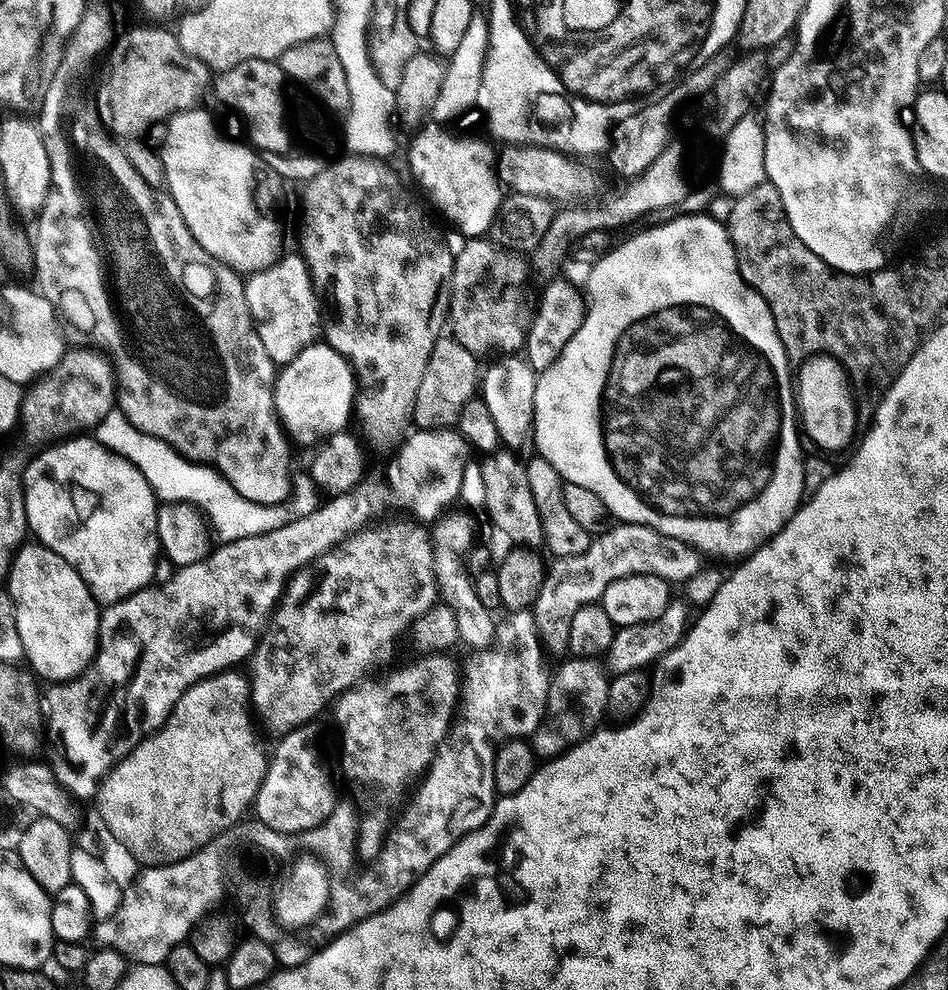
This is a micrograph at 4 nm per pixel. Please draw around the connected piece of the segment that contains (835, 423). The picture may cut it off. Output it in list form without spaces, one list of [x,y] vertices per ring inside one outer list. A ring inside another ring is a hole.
[[[817,354],[808,357],[799,368],[798,416],[802,421],[803,435],[807,439],[809,436],[820,447],[817,449],[828,454],[846,447],[848,443],[851,445],[852,435],[856,432],[856,400],[852,397],[853,381],[844,365],[835,356]]]

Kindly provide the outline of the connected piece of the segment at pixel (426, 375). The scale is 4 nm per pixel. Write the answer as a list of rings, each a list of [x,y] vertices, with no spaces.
[[[441,335],[436,341],[434,350],[426,362],[426,370],[422,370],[422,382],[418,382],[418,390],[414,398],[412,424],[425,432],[437,432],[440,428],[459,425],[460,415],[468,400],[473,399],[478,388],[477,357],[465,351],[456,343],[451,335]]]

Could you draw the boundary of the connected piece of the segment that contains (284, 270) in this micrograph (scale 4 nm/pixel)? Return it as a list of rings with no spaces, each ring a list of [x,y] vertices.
[[[287,255],[271,268],[251,273],[244,280],[244,293],[258,338],[262,338],[262,346],[266,346],[273,364],[289,364],[307,344],[317,339],[322,328],[322,308],[320,312],[316,305],[318,296],[308,278],[308,263],[303,255]]]

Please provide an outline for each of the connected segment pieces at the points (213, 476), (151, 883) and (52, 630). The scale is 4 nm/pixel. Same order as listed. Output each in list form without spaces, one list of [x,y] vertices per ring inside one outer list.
[[[119,410],[105,412],[103,420],[99,421],[95,428],[95,439],[99,440],[105,448],[126,457],[146,478],[146,482],[161,501],[187,502],[198,506],[210,521],[211,527],[218,530],[221,541],[241,540],[268,531],[270,521],[264,513],[267,511],[261,505],[242,498],[242,494],[238,494],[238,490],[234,490],[234,486],[230,486],[230,482],[215,468],[185,460],[165,440],[159,440],[138,430],[124,417],[123,412]]]
[[[201,850],[175,864],[145,867],[141,871],[144,873],[123,889],[116,913],[95,925],[94,940],[96,936],[100,943],[97,945],[121,952],[125,960],[136,964],[164,964],[170,950],[176,944],[185,943],[193,929],[205,919],[204,907],[218,899],[219,858],[206,853]]]
[[[25,542],[12,559],[6,583],[16,603],[16,625],[31,671],[37,677],[45,676],[48,682],[75,680],[87,672],[96,658],[102,627],[101,609],[74,566],[39,542]]]

